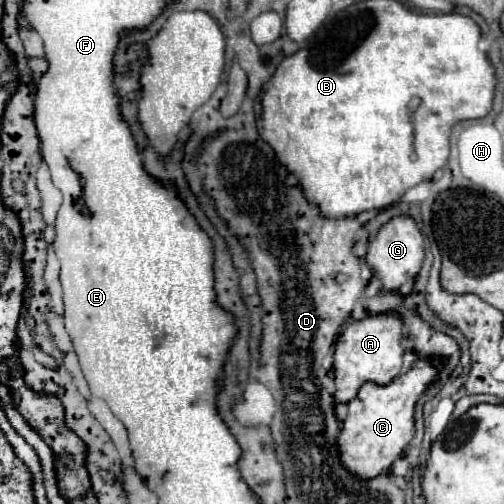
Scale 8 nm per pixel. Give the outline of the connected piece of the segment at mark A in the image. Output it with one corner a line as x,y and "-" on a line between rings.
370,315
354,325
348,325
334,351
334,403
340,405
354,399
366,381
374,381
376,385
388,385
394,381
394,377
400,373
404,357
402,339
402,321
398,315

